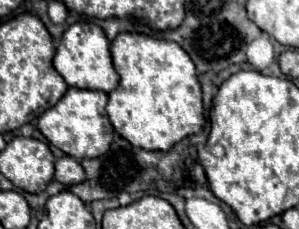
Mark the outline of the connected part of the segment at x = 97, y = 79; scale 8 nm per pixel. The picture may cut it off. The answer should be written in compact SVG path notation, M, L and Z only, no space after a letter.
M80 20L64 32L62 42L54 54L54 68L60 72L60 76L66 80L68 86L102 92L112 92L118 86L118 74L110 58L110 42L106 40L108 38L102 32L102 28L90 20Z

